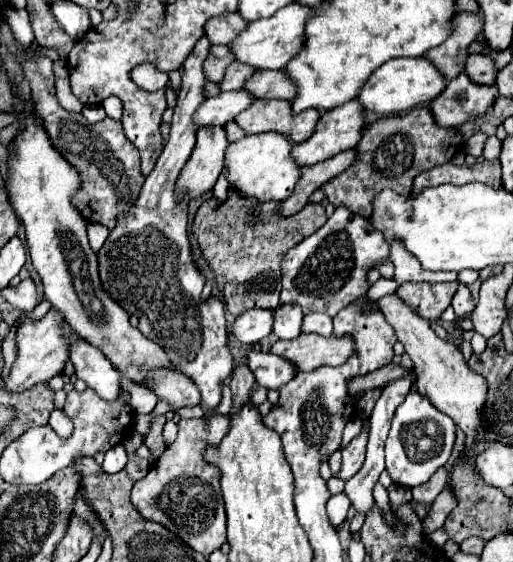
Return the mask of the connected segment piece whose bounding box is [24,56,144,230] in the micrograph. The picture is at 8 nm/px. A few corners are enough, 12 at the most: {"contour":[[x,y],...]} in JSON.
{"contour":[[50,58],[24,62],[36,118],[78,170],[72,198],[112,230],[144,184],[118,120],[58,104]]}

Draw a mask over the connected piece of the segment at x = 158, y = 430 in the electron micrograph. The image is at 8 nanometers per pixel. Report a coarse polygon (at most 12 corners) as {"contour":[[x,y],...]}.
{"contour":[[166,416],[150,422],[144,444],[152,456],[162,454],[166,448],[162,426]]}

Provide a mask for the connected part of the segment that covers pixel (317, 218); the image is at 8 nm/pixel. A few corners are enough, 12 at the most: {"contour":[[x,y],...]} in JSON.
{"contour":[[230,190],[192,232],[226,278],[232,316],[280,306],[280,260],[324,222],[322,204],[278,202]]}

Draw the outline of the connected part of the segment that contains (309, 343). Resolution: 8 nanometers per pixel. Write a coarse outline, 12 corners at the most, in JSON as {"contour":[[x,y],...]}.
{"contour":[[304,334],[278,340],[270,352],[310,372],[340,366],[354,340]]}

